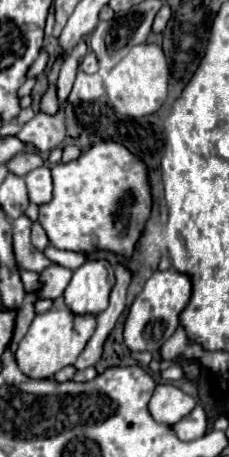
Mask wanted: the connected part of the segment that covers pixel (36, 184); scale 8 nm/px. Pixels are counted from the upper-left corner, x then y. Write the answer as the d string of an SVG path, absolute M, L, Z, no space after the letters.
M38 167L34 171L30 171L24 177L26 185L28 185L28 195L30 201L36 205L44 205L48 203L48 199L52 199L52 175L48 167Z

